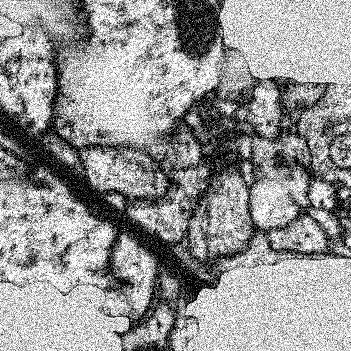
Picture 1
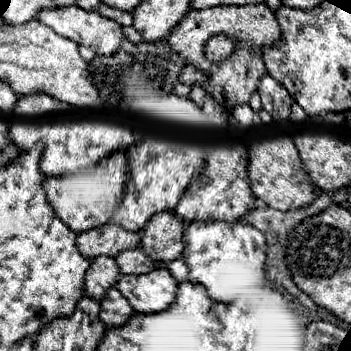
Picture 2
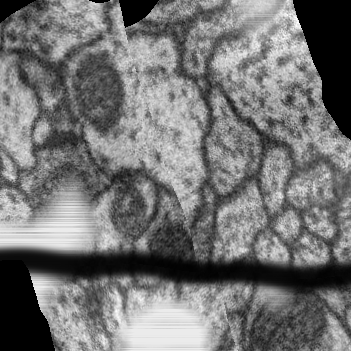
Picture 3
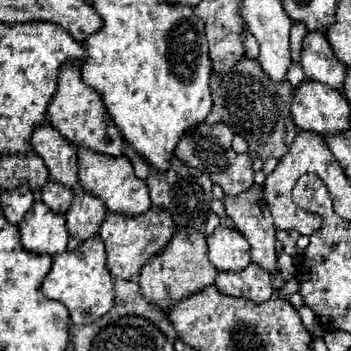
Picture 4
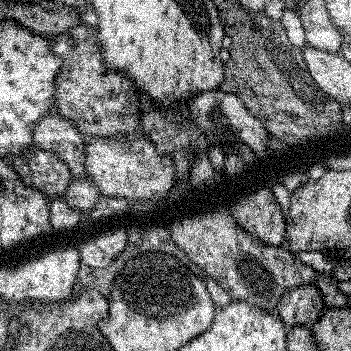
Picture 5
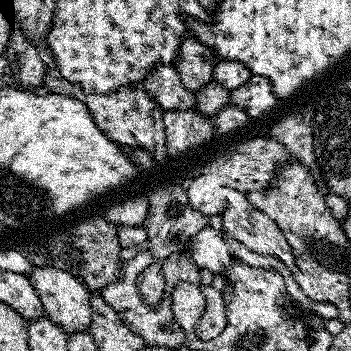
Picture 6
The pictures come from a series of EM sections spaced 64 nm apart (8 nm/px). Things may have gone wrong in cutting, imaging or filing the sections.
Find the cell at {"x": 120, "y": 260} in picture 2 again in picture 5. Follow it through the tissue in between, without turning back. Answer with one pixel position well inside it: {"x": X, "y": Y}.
{"x": 83, "y": 195}

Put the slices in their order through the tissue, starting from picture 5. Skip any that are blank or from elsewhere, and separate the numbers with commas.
5, 6, 1, 3, 4, 2

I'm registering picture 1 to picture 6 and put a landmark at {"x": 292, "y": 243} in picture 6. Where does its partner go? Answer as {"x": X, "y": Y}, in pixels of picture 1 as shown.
{"x": 287, "y": 254}

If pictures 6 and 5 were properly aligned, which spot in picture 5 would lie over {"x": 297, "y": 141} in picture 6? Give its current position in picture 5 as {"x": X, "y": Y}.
{"x": 159, "y": 242}

